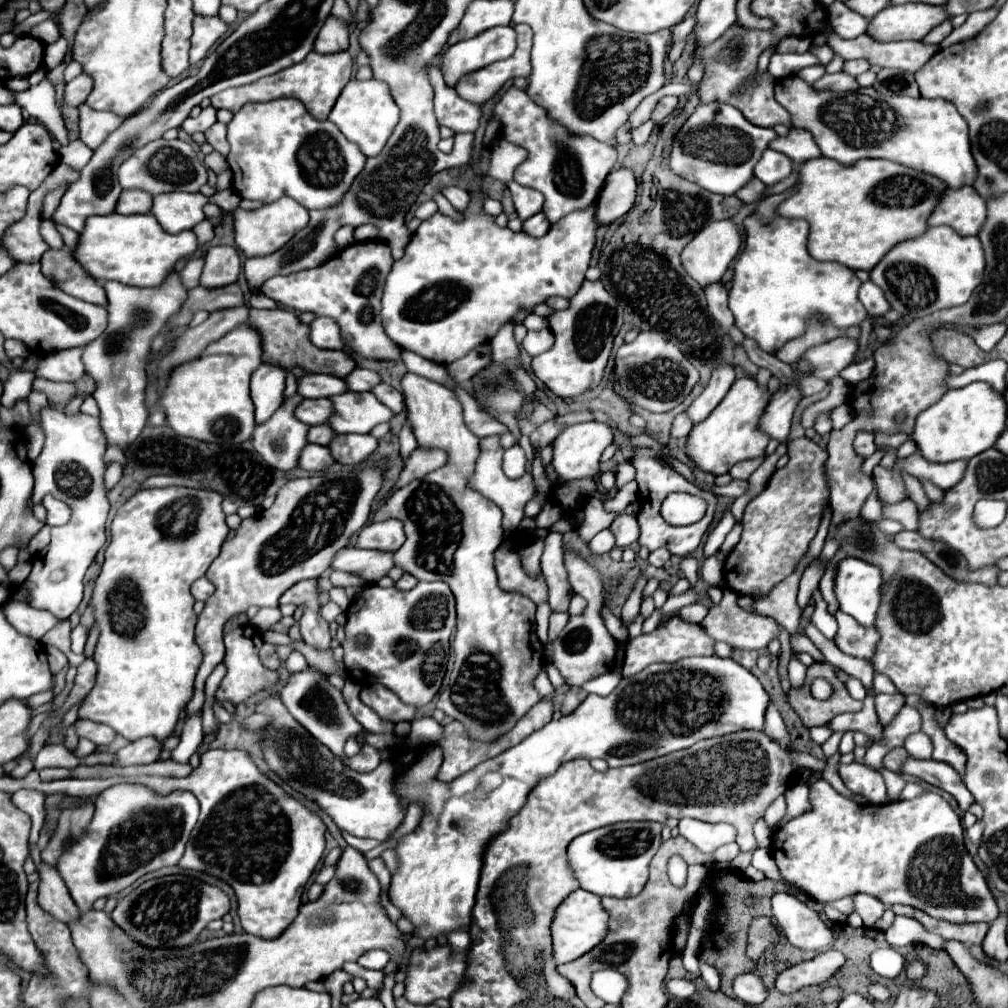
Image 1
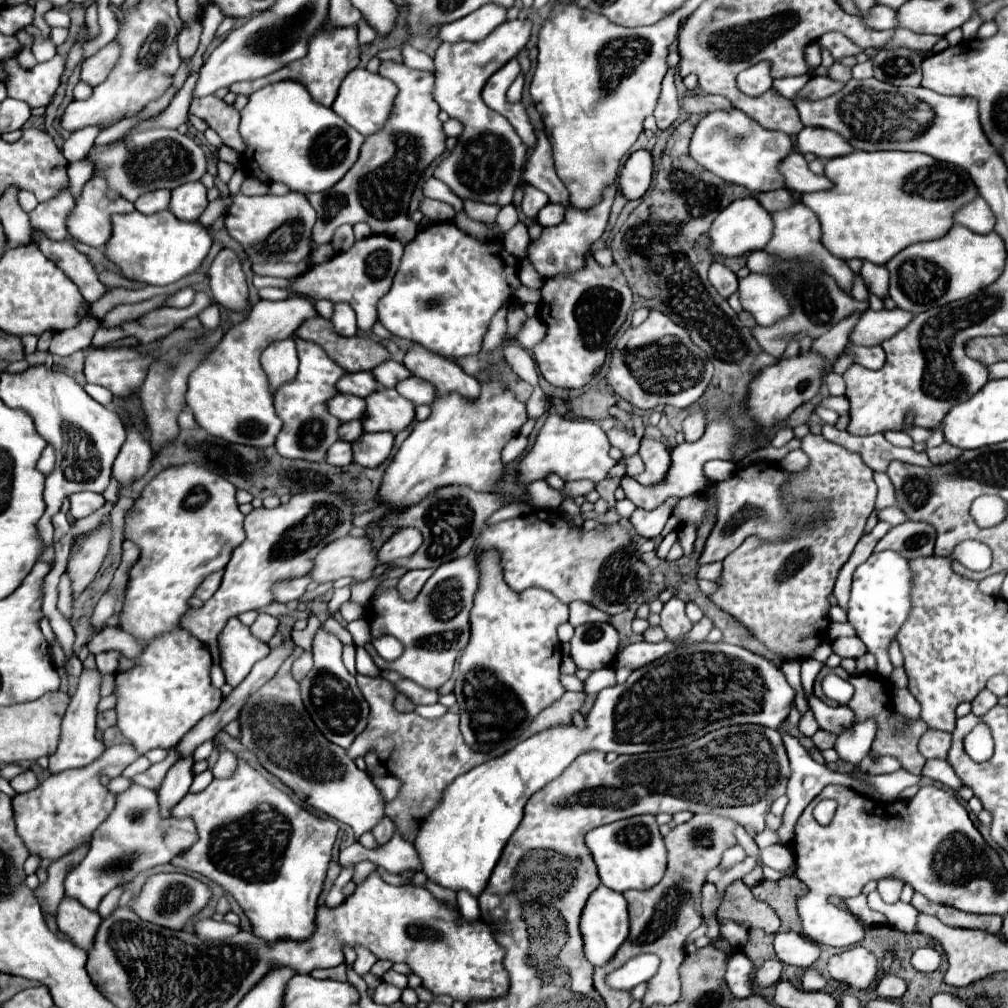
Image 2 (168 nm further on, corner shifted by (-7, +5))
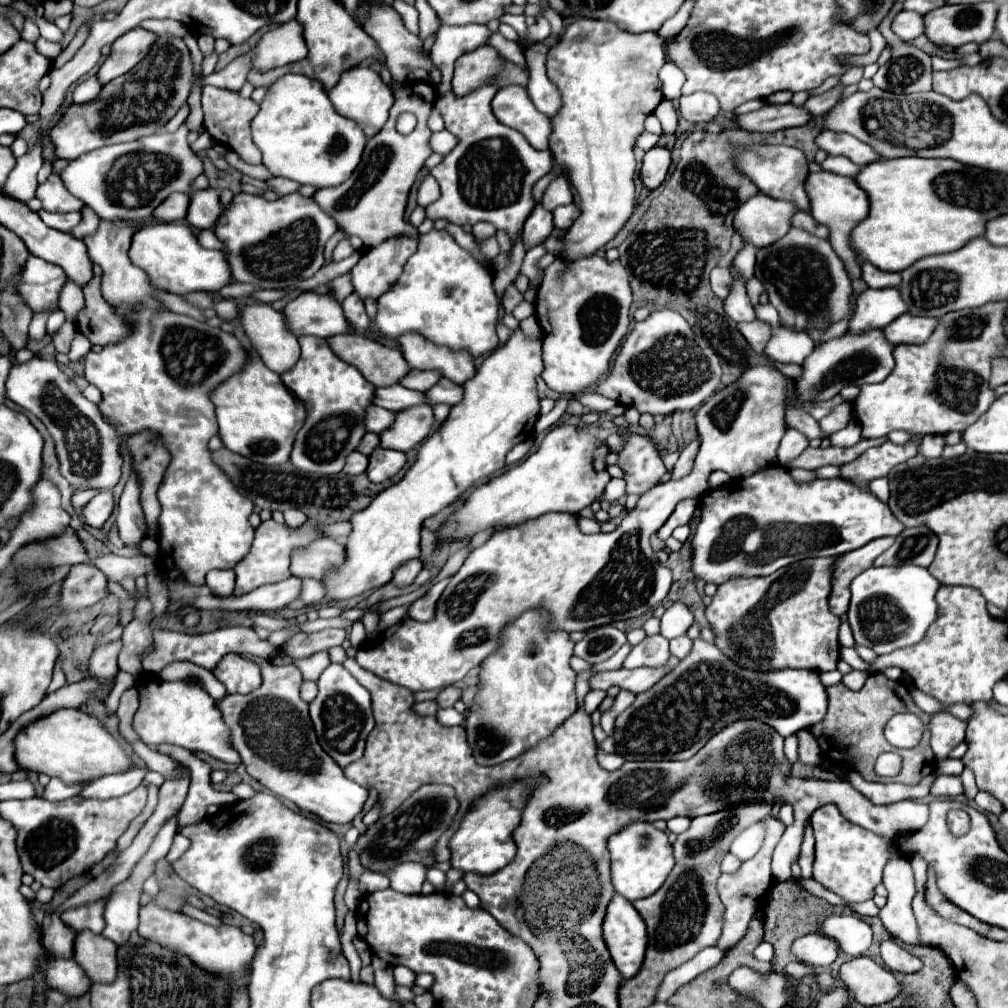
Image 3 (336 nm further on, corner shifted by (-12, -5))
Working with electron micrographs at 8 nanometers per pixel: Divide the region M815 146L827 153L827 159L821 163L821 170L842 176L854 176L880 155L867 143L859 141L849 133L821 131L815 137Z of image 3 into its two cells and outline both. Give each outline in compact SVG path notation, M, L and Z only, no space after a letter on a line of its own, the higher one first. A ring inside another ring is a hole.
M824 130L815 137L814 142L827 156L847 157L860 167L880 159L880 155L872 147L849 133Z
M827 156L821 163L821 170L842 176L854 176L861 169L859 165L852 163L850 159L842 156Z

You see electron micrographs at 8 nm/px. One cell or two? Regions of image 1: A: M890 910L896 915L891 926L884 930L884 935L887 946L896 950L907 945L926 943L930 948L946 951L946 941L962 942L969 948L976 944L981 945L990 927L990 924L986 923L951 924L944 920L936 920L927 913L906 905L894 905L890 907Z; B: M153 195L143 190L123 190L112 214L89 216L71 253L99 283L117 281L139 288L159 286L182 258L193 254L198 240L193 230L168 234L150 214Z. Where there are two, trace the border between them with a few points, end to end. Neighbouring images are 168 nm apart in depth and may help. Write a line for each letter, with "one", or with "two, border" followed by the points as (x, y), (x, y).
A: two, border (896, 915), (900, 914), (913, 918), (928, 931), (935, 933), (945, 941)
B: two, border (113, 211), (124, 214), (149, 213)

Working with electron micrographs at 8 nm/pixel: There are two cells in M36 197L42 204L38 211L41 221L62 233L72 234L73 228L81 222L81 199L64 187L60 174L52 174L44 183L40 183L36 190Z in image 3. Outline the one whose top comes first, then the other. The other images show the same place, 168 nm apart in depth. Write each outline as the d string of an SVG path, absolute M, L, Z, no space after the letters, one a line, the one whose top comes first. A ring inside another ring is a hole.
M52 174L44 183L40 183L36 190L44 211L50 213L70 213L80 211L84 206L81 199L64 187L60 174Z
M42 208L38 211L38 215L47 227L56 229L62 233L70 234L72 234L73 228L78 226L82 218L82 213L80 211L70 213L50 213L50 211L44 211Z

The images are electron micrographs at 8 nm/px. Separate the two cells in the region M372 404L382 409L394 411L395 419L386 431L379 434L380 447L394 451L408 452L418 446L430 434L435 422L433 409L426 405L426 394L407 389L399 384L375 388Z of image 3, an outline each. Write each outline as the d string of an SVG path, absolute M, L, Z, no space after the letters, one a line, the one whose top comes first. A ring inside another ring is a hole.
M394 384L375 388L372 404L385 410L399 412L407 410L407 407L426 404L426 394Z
M426 404L395 412L394 423L379 434L380 447L408 452L426 439L434 422L433 409Z

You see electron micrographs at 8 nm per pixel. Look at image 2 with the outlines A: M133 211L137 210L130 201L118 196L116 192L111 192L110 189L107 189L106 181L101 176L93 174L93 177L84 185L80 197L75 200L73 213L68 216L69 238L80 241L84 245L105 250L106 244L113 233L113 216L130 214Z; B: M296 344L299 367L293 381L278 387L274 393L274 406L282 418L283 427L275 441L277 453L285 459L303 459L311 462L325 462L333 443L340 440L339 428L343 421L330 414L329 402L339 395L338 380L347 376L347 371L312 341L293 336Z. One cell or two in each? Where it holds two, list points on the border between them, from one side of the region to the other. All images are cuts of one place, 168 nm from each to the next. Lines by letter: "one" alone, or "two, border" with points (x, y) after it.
A: one
B: one

